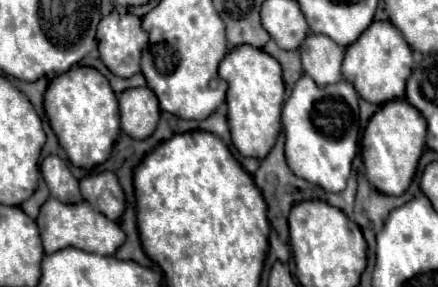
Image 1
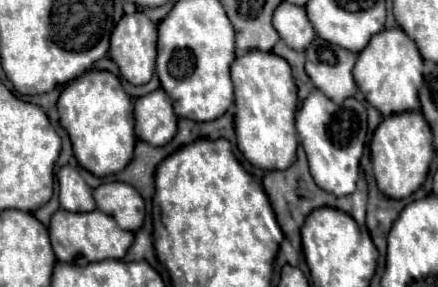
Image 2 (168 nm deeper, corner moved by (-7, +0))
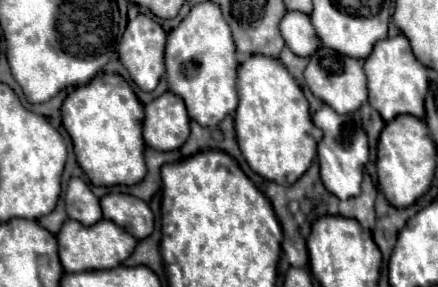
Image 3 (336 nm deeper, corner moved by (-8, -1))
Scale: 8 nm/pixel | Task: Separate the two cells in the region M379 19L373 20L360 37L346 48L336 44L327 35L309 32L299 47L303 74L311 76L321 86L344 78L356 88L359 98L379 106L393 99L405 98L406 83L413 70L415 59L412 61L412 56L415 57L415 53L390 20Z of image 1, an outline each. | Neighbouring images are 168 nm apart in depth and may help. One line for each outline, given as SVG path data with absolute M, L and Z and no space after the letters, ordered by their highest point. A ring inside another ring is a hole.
M379 19L373 20L360 37L345 48L341 73L356 88L359 98L382 106L393 99L405 98L406 83L413 70L415 59L412 61L412 56L415 57L415 53L390 20Z
M309 32L299 51L303 74L311 76L316 84L326 86L343 79L341 64L345 47L339 46L327 35Z

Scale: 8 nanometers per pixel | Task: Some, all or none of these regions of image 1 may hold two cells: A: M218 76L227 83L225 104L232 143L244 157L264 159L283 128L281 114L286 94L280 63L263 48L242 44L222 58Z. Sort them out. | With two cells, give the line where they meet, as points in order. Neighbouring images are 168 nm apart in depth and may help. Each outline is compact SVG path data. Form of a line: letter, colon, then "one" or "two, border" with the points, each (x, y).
A: one

